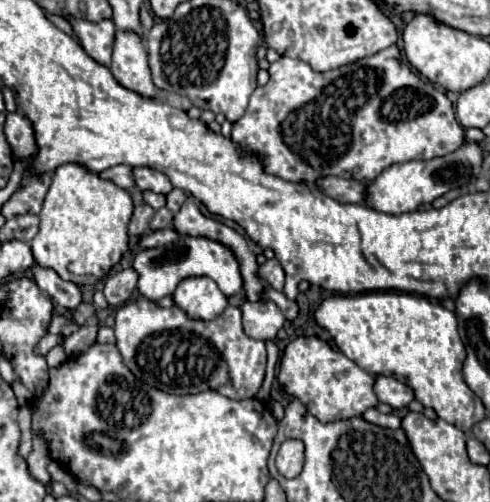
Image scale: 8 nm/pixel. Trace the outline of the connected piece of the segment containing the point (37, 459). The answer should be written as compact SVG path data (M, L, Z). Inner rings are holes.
M33 432L33 452L29 454L29 458L27 458L27 464L29 464L29 470L31 470L31 474L39 480L39 482L43 482L43 484L47 484L47 482L51 482L49 480L49 474L47 474L47 464L49 464L49 456L47 456L47 442L43 440L43 436L39 434L39 432Z

